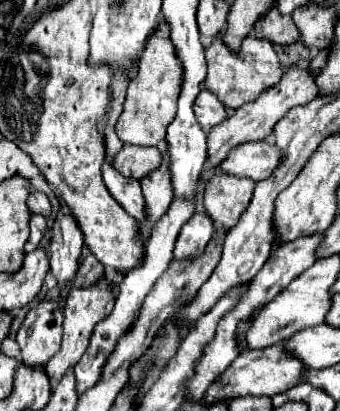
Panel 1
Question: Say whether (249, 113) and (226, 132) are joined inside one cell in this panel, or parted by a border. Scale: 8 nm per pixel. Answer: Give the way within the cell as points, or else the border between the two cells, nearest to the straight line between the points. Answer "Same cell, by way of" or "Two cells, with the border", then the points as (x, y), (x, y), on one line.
Same cell, by way of (238, 124)

